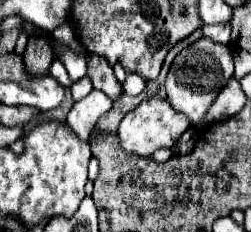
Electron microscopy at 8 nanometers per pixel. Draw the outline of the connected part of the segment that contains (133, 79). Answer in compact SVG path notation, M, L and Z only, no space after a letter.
M128 73L124 81L124 91L126 95L138 95L146 87L146 79L140 77L140 73Z

